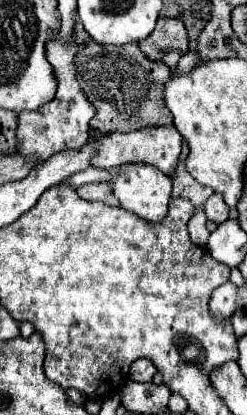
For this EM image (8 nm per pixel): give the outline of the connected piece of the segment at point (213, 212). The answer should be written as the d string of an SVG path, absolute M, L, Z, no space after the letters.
M214 193L212 197L208 197L208 201L204 203L204 213L210 221L214 223L224 223L228 219L228 205L224 203L222 195Z

